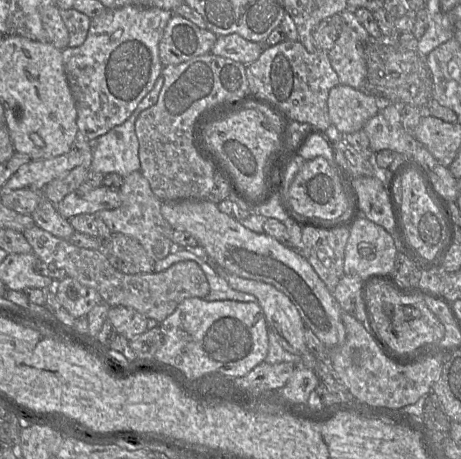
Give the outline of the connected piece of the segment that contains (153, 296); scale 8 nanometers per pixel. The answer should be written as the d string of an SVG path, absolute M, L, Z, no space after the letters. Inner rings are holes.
M39 226L26 229L24 237L31 245L36 257L47 265L65 270L67 276L81 284L94 288L102 301L113 306L132 308L148 319L161 323L187 298L205 298L210 291L205 273L194 261L181 261L159 273L124 274L108 261L103 250L79 248L69 241L58 238Z

